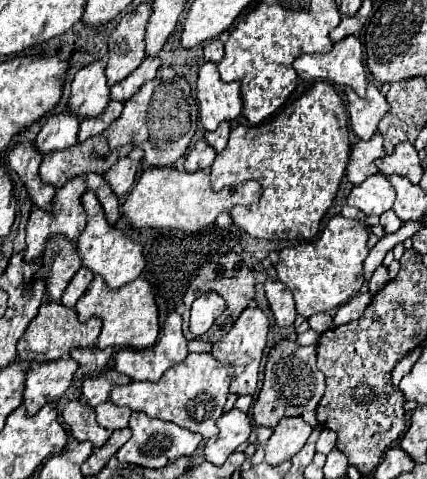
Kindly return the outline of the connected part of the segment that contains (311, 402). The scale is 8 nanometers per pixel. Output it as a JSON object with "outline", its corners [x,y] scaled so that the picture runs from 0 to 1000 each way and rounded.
{"outline":[[[665,706],[637,722],[623,756],[614,814],[595,839],[590,873],[604,889],[642,894],[665,868],[707,868],[740,856],[759,823],[759,781],[740,768],[740,722],[703,722],[689,706]]]}

